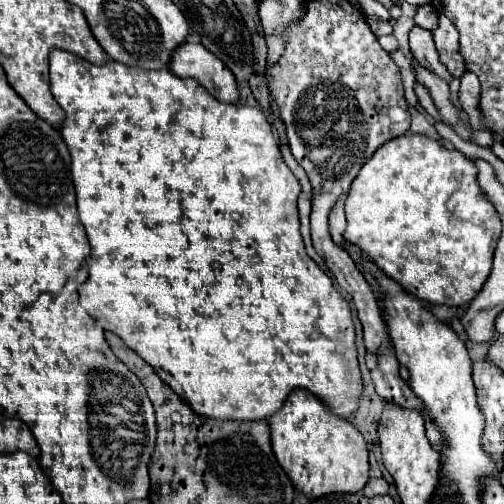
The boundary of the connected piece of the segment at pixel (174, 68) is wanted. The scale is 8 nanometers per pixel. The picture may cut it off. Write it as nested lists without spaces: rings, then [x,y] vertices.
[[[185,42],[179,46],[171,58],[169,68],[179,78],[197,80],[219,102],[237,104],[239,100],[239,86],[233,78],[233,72],[201,44]]]

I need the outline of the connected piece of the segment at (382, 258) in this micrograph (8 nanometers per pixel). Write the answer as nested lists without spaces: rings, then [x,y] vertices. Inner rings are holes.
[[[421,134],[393,138],[385,142],[369,162],[365,162],[351,184],[345,202],[345,216],[347,228],[343,238],[357,244],[371,262],[399,282],[409,294],[431,306],[461,308],[477,296],[491,272],[493,246],[501,234],[499,214],[477,184],[477,166],[461,152],[449,150],[441,142]]]

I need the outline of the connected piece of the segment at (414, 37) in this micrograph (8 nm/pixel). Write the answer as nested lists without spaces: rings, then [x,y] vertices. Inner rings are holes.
[[[413,26],[409,32],[409,44],[411,44],[411,52],[415,56],[417,62],[421,62],[421,66],[433,70],[433,74],[445,78],[445,82],[451,82],[449,72],[445,72],[445,66],[441,66],[439,62],[439,54],[435,50],[435,42],[429,30],[423,30],[419,26]]]

